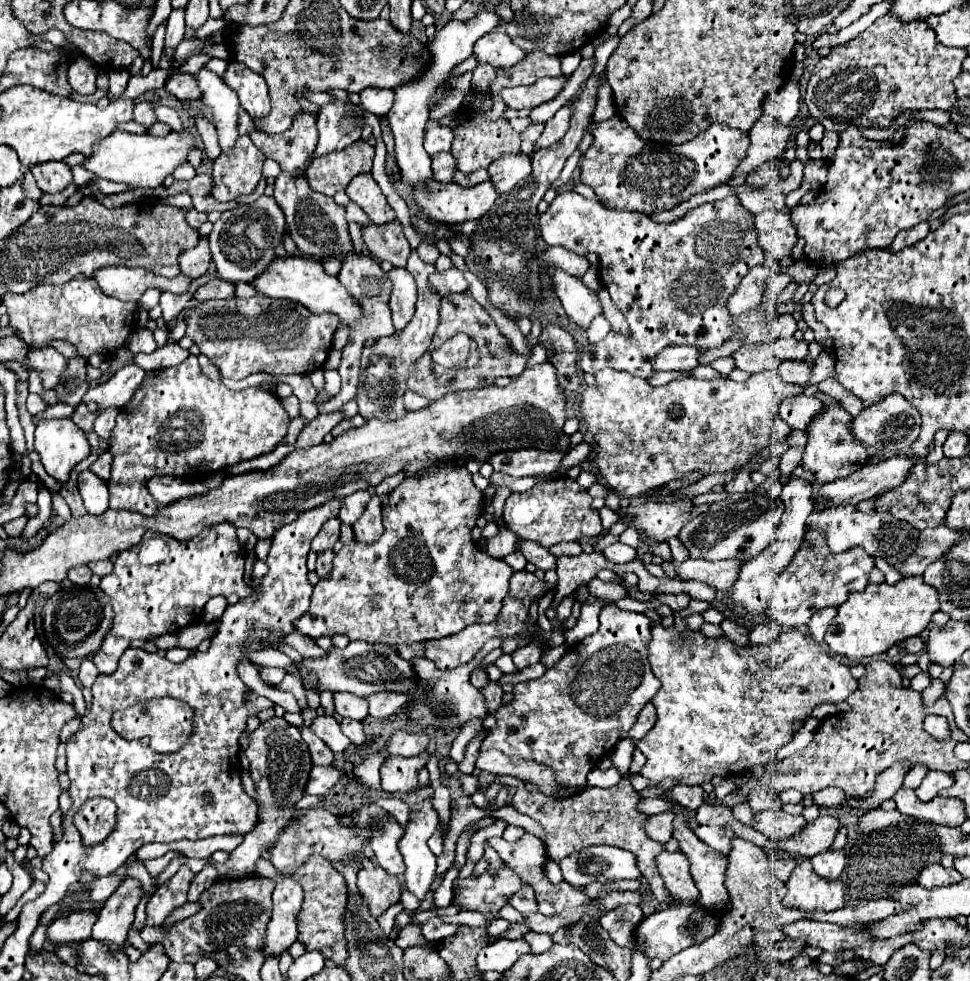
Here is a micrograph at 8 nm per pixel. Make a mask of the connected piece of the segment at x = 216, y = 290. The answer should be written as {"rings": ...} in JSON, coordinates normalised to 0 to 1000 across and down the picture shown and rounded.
{"rings":[[[218,285],[213,287],[211,292],[207,292],[203,298],[201,298],[201,304],[207,308],[207,306],[218,306],[218,304],[240,304],[242,302],[242,290],[236,290],[232,285]]]}

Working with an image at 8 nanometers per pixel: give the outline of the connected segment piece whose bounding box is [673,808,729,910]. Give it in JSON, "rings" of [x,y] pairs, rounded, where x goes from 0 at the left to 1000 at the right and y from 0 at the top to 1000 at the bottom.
{"rings":[[[696,824],[698,830],[694,852],[702,860],[702,869],[712,879],[712,893],[723,909],[721,917],[727,926],[752,926],[752,913],[747,905],[747,887],[749,877],[747,873],[739,873],[731,862],[727,862],[706,840],[704,826]]]}

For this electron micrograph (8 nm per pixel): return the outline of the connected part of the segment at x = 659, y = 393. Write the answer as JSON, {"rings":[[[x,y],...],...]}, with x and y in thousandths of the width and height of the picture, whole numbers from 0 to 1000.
{"rings":[[[622,375],[613,379],[613,391],[599,400],[597,424],[611,444],[615,455],[613,473],[624,485],[626,493],[640,506],[651,508],[665,504],[677,495],[702,487],[710,479],[723,479],[727,483],[752,481],[764,477],[772,467],[797,451],[807,451],[815,440],[809,428],[805,428],[801,416],[807,406],[826,402],[826,393],[811,391],[805,387],[803,379],[782,379],[768,389],[756,389],[752,385],[741,387],[694,387],[684,393],[671,393],[667,387],[651,383],[648,379],[638,379],[632,375]]]}

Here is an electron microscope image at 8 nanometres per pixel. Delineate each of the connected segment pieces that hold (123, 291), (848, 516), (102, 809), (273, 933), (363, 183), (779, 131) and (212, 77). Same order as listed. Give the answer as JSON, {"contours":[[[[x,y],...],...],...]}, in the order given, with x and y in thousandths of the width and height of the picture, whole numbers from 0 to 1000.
{"contours":[[[[129,271],[104,273],[104,277],[98,277],[96,283],[110,302],[129,308],[143,308],[145,300],[152,294],[162,294],[164,298],[176,298],[176,300],[191,300],[197,292],[197,283],[191,279],[170,283],[149,273],[129,273]]],[[[863,516],[863,518],[851,518],[851,522],[838,522],[834,526],[832,536],[846,538],[853,544],[853,555],[857,563],[871,563],[875,559],[886,557],[898,567],[912,569],[919,577],[925,577],[935,567],[939,567],[939,563],[943,563],[947,555],[947,544],[949,544],[937,532],[923,530],[923,528],[919,528],[916,532],[910,532],[910,522],[892,524],[881,516]]],[[[106,811],[92,813],[84,820],[75,838],[90,864],[104,860],[121,840],[121,822],[116,815]]],[[[277,877],[265,881],[265,891],[279,895],[286,901],[281,909],[281,934],[273,954],[273,975],[277,975],[277,970],[290,972],[308,954],[308,930],[314,909],[300,893],[286,891]]],[[[382,177],[366,179],[356,196],[368,210],[372,210],[372,214],[382,222],[385,228],[397,228],[401,224],[407,224],[405,212],[399,208],[397,198]]],[[[785,116],[785,120],[772,133],[774,147],[770,151],[770,159],[760,169],[756,181],[770,179],[772,175],[776,175],[780,169],[791,165],[793,161],[803,159],[811,147],[813,137],[815,137],[815,128],[805,128],[793,116]]],[[[207,69],[201,80],[207,92],[207,104],[220,114],[220,126],[226,137],[228,155],[236,157],[242,153],[242,145],[246,141],[246,98],[230,84],[226,75],[215,69]]]]}

